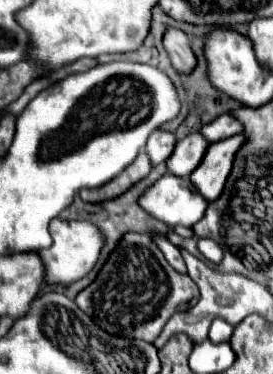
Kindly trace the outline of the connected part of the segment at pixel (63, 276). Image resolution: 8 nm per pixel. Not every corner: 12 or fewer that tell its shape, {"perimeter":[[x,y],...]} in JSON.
{"perimeter":[[87,221],[49,223],[35,251],[45,285],[69,285],[95,267],[103,235]]}

